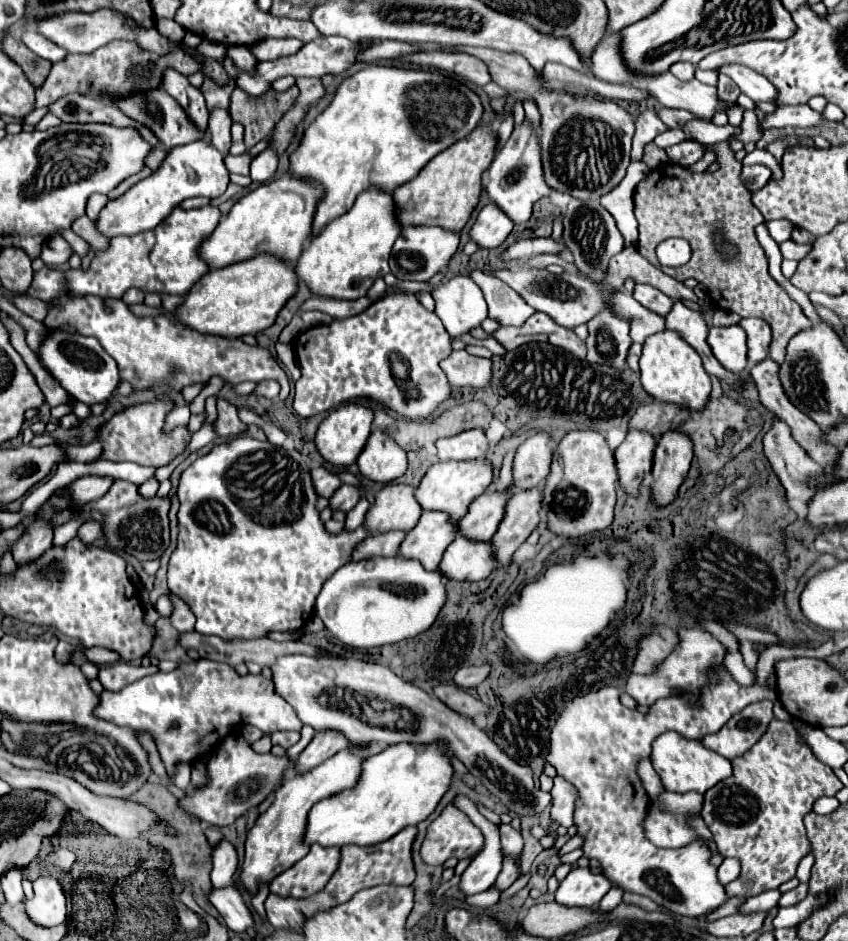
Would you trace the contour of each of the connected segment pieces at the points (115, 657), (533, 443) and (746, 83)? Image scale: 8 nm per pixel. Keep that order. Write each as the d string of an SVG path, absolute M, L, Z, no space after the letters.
M93 647L83 651L87 660L95 664L111 664L120 660L120 656L111 650L103 647Z
M535 433L515 453L513 459L513 487L515 491L527 491L541 487L549 475L553 449L547 433Z
M727 65L719 73L729 75L737 83L737 87L747 97L751 97L755 103L763 103L763 101L775 103L775 99L777 99L777 89L769 83L769 79L765 79L759 73L753 73L749 67L743 67L743 65Z

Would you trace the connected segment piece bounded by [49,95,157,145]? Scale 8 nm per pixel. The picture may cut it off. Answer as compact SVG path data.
M65 95L63 99L57 99L57 103L49 105L49 113L59 117L63 123L113 123L117 127L137 125L141 129L141 135L149 139L151 145L157 145L155 135L123 115L115 105L103 99L93 99L91 95Z

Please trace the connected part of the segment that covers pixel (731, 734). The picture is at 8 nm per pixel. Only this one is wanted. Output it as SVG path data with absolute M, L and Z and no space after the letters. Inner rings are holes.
M773 701L751 703L737 715L733 715L721 731L707 735L703 745L727 759L735 759L751 749L759 737L765 733L769 721L773 719Z

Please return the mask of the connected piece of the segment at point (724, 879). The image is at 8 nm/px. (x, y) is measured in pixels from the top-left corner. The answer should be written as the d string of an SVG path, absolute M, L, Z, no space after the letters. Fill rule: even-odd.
M723 859L723 863L717 869L719 883L721 885L727 885L727 883L735 881L739 877L739 871L741 871L741 865L739 865L737 859Z

